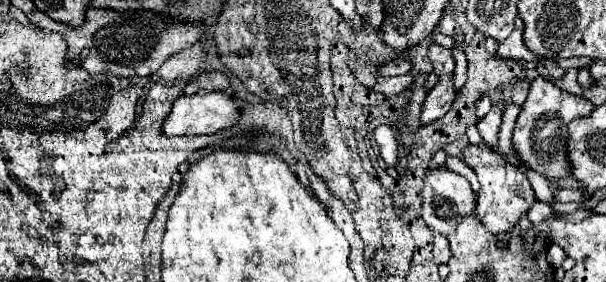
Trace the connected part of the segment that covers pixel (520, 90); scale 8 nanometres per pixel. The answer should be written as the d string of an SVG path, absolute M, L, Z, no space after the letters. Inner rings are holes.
M517 80L515 86L513 86L513 102L515 104L523 104L527 100L527 94L529 94L529 80Z

